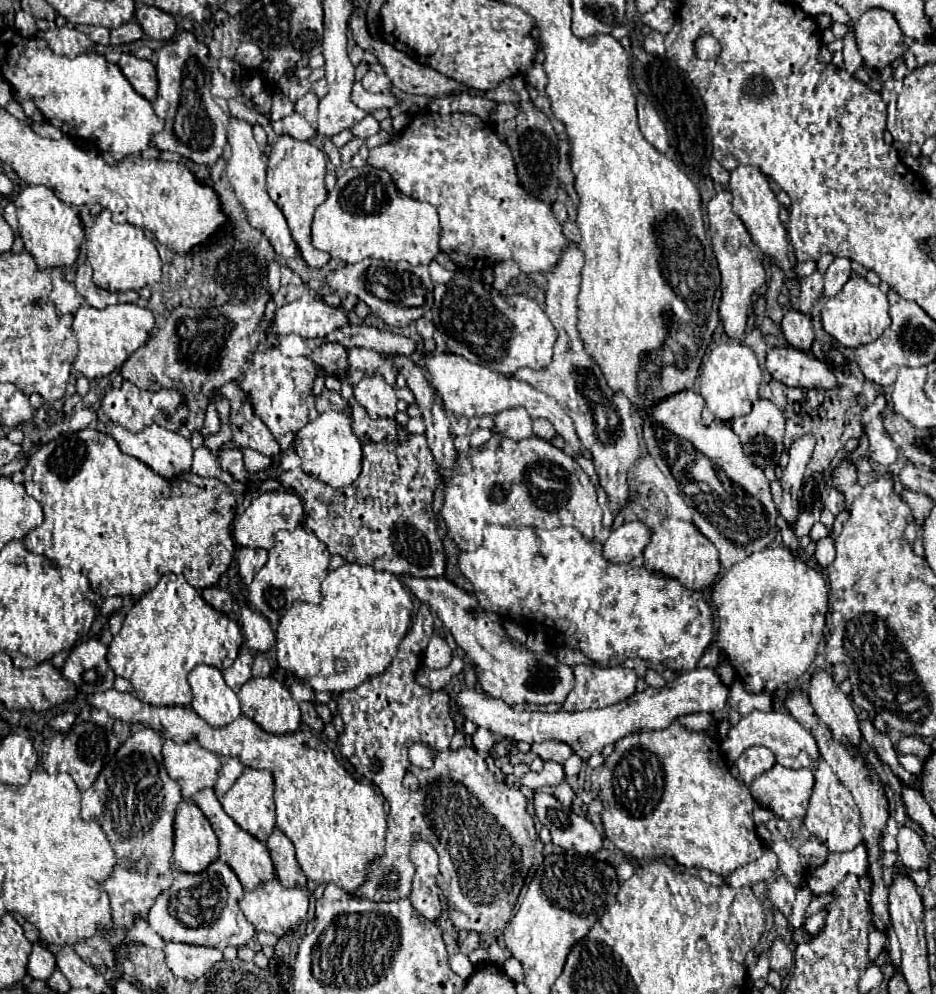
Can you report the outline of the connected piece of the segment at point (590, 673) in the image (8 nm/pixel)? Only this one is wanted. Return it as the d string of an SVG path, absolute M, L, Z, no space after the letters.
M577 664L573 672L575 686L563 702L563 708L569 712L619 704L635 694L637 676L625 666L599 668Z

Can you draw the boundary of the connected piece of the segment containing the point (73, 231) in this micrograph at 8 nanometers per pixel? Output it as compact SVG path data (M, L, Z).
M27 186L13 200L17 208L17 224L19 238L25 244L25 250L35 258L39 268L51 266L71 266L79 254L79 248L85 240L83 226L75 210L61 202L49 188L45 186Z

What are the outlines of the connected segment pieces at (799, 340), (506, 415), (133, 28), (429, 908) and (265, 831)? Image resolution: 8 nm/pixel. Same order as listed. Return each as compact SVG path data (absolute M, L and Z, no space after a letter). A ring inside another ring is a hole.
M787 310L781 322L783 336L789 346L807 352L811 348L811 342L815 340L813 326L809 322L809 316L797 312L797 310Z
M523 408L503 410L495 416L495 430L513 442L519 442L531 436L531 420Z
M125 22L119 28L111 30L111 46L119 46L119 44L127 44L133 40L139 40L143 36L141 26L137 22Z
M413 840L409 844L409 858L415 864L409 900L413 908L423 914L423 918L437 922L441 914L441 902L435 884L435 876L439 874L439 856L429 842Z
M245 768L237 782L219 796L219 802L225 810L225 814L247 834L251 834L255 840L265 842L267 836L275 828L275 806L273 806L273 776L269 770L255 770Z

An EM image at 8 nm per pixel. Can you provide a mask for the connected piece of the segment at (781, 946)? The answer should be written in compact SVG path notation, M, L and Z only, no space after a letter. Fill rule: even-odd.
M775 940L771 948L771 970L777 972L781 978L785 978L791 972L793 966L793 954L789 946L783 940Z

